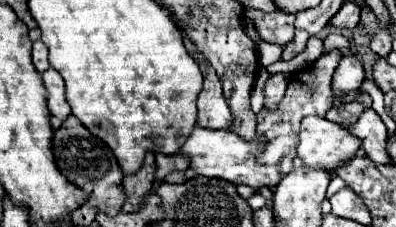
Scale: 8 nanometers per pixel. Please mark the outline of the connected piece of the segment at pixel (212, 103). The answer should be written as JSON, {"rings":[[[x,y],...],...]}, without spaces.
{"rings":[[[184,35],[184,45],[194,57],[194,61],[200,65],[200,71],[204,75],[204,89],[198,97],[198,125],[206,129],[230,129],[232,113],[222,95],[222,83],[218,75],[214,73],[212,65],[204,59],[204,55],[198,53],[188,35]]]}

